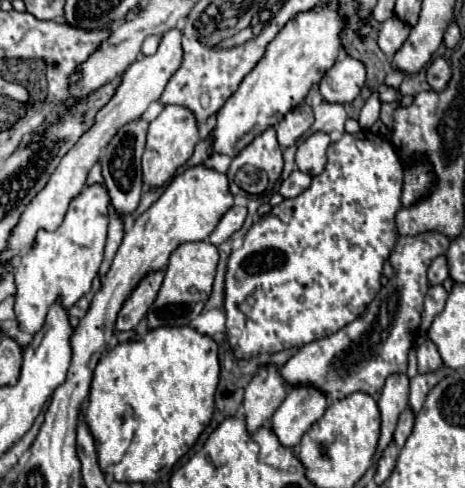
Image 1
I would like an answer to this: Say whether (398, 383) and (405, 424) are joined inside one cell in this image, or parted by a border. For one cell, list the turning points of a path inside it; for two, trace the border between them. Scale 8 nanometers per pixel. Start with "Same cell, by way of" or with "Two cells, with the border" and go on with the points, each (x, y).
Two cells, with the border (394, 440), (393, 435), (395, 432), (395, 427), (397, 426), (397, 421), (399, 420), (401, 413), (408, 406)

